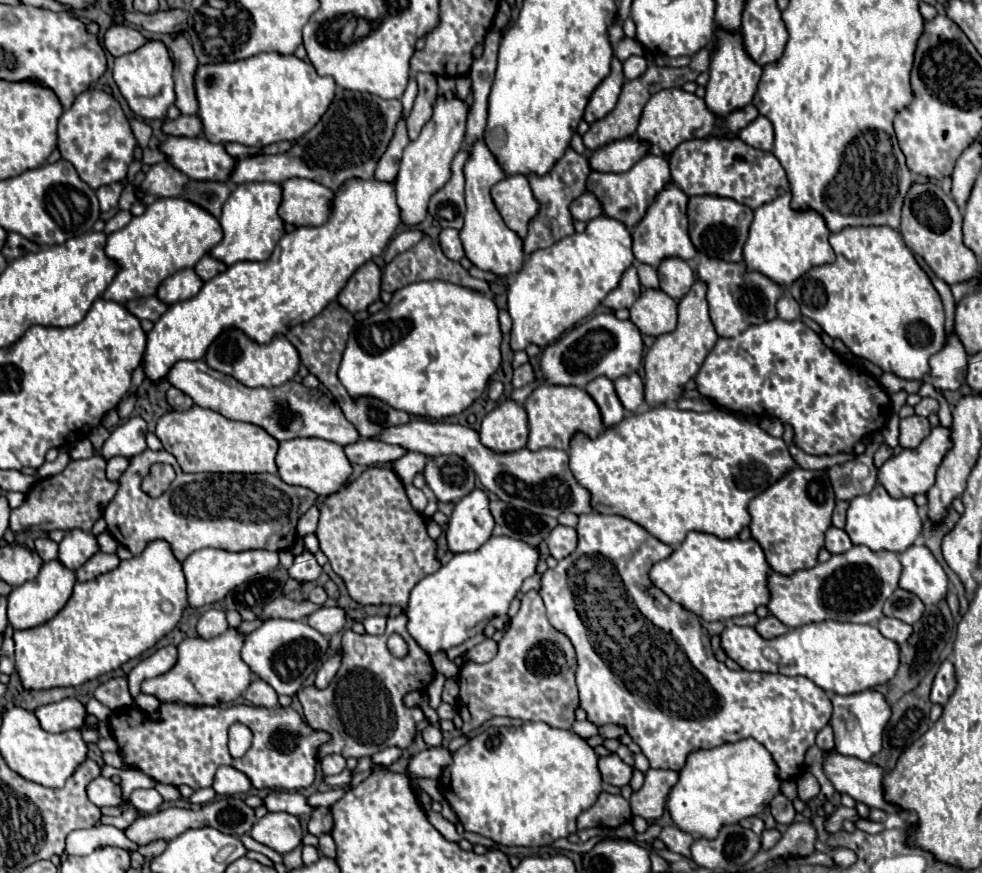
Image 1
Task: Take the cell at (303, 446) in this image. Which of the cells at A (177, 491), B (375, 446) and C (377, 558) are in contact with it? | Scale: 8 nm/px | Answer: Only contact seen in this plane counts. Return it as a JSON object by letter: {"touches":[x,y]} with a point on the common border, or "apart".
{"A":{"touches":[300,486]},"B":{"touches":[347,456]},"C":{"touches":[336,491]}}

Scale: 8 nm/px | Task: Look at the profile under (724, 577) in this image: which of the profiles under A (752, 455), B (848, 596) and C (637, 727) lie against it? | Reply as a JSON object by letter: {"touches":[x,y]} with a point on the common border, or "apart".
{"A":{"touches":[705,533]},"B":{"touches":[767,589]},"C":{"touches":[667,595]}}

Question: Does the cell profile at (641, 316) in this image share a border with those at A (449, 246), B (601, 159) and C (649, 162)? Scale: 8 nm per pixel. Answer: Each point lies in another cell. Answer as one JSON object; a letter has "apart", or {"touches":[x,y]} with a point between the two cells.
{"A":"apart","B":"apart","C":"apart"}

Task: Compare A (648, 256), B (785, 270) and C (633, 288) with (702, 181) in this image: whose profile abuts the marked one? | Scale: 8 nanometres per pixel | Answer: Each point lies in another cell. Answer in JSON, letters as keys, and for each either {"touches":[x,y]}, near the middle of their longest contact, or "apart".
{"A":{"touches":[681,189]},"B":{"touches":[771,200]},"C":"apart"}

